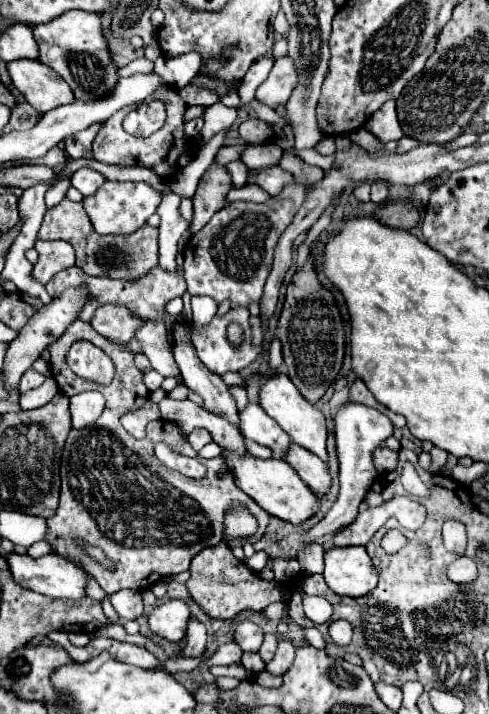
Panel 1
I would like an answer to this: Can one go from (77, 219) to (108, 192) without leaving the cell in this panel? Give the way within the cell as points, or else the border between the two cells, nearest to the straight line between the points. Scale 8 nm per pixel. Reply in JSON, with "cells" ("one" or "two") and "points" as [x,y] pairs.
{"cells":"two","points":[[82,203],[90,217],[94,230],[98,234],[133,234],[148,223]]}

